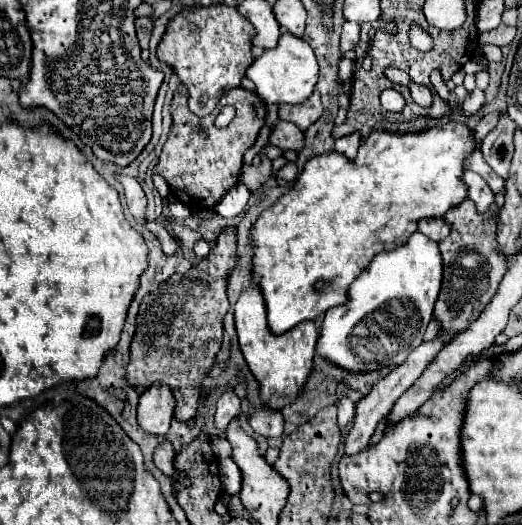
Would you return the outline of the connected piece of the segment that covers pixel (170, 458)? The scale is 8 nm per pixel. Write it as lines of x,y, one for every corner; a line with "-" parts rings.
163,439
163,441
157,445
155,453
153,453
155,467
157,467
157,469
161,469
161,471
163,471
167,477
171,477
175,483
179,483
179,485
183,485
183,487
189,487
189,485
191,485
189,477
187,477
185,473
177,471
177,469
175,469
175,465
173,465
175,455
177,455
177,453
175,453
173,443
171,443
171,441
167,441
167,439

